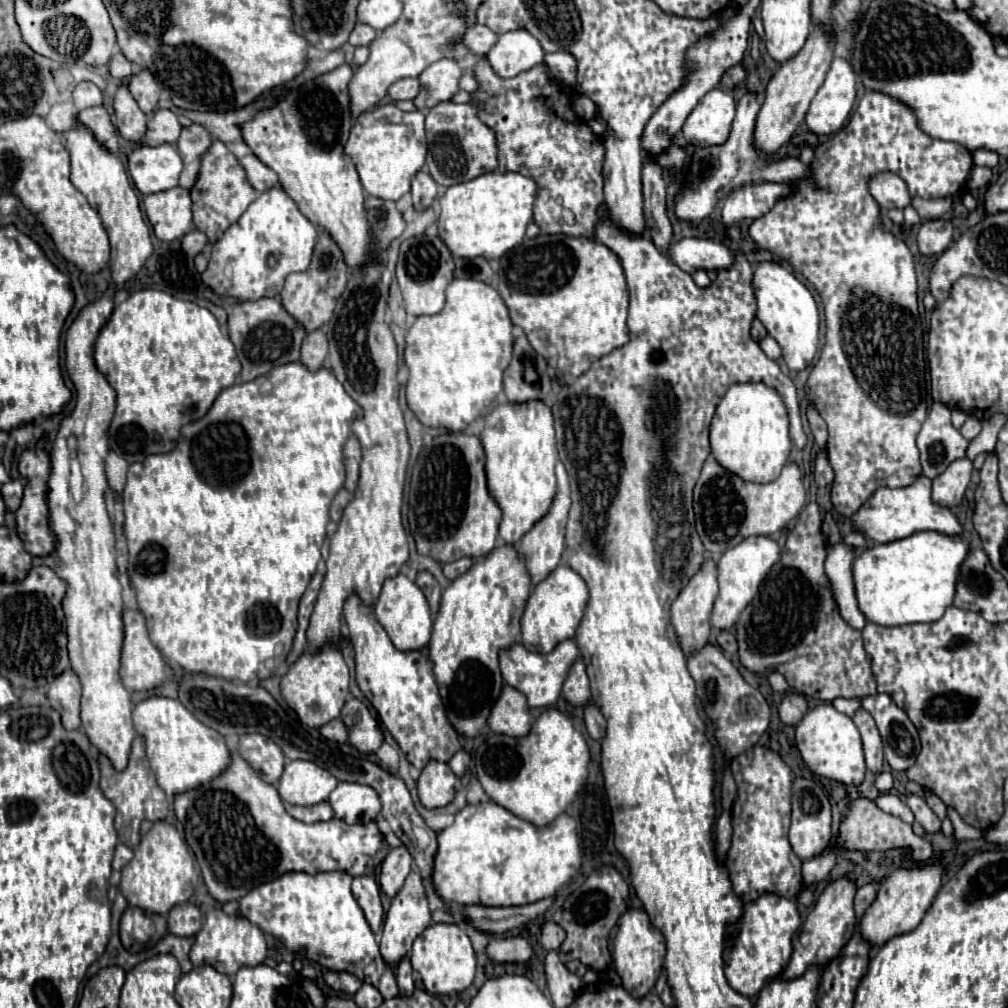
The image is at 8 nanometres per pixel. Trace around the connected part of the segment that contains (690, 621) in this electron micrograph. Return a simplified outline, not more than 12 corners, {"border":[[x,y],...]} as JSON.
{"border":[[704,560],[670,608],[686,654],[710,636],[716,562]]}

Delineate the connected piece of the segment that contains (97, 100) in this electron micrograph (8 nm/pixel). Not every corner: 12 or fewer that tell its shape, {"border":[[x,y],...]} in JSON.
{"border":[[92,82],[74,90],[78,110],[100,106],[102,92]]}

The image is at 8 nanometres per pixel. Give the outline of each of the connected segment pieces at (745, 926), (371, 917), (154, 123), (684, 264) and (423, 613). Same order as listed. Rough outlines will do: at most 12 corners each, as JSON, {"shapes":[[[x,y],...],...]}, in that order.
{"shapes":[[[764,894],[730,930],[726,978],[754,998],[788,966],[798,908]],[[374,878],[352,880],[352,894],[372,928],[382,926],[380,888]],[[156,110],[142,138],[148,146],[174,144],[180,122],[172,110]],[[682,238],[666,256],[680,270],[732,266],[734,250],[704,238]],[[384,580],[374,614],[398,650],[430,642],[418,584]]]}

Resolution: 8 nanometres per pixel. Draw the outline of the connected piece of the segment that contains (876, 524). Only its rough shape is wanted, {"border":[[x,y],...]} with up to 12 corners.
{"border":[[932,480],[880,488],[852,516],[876,544],[922,530],[960,536],[952,508],[930,496]]}

